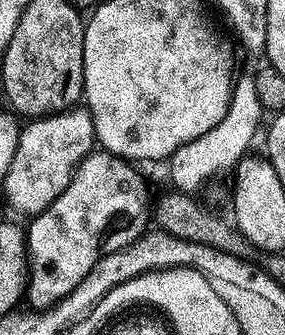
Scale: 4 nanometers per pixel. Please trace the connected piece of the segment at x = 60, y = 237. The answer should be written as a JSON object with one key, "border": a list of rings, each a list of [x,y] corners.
{"border":[[[93,151],[82,159],[82,163],[74,171],[74,175],[70,179],[70,187],[66,187],[66,191],[62,191],[62,195],[58,195],[54,199],[52,206],[44,209],[41,213],[35,214],[29,220],[32,222],[26,225],[26,240],[28,242],[28,288],[26,290],[26,301],[32,304],[31,308],[33,310],[43,311],[52,308],[63,297],[70,295],[70,291],[74,291],[74,287],[78,287],[78,283],[82,283],[82,279],[86,279],[90,275],[90,271],[94,267],[94,263],[98,263],[98,259],[102,259],[106,253],[113,253],[122,247],[126,247],[131,241],[140,240],[142,234],[145,232],[144,224],[150,221],[150,197],[148,201],[148,185],[136,174],[136,169],[137,166],[135,164],[125,161],[122,157],[115,157],[113,153]]]}

